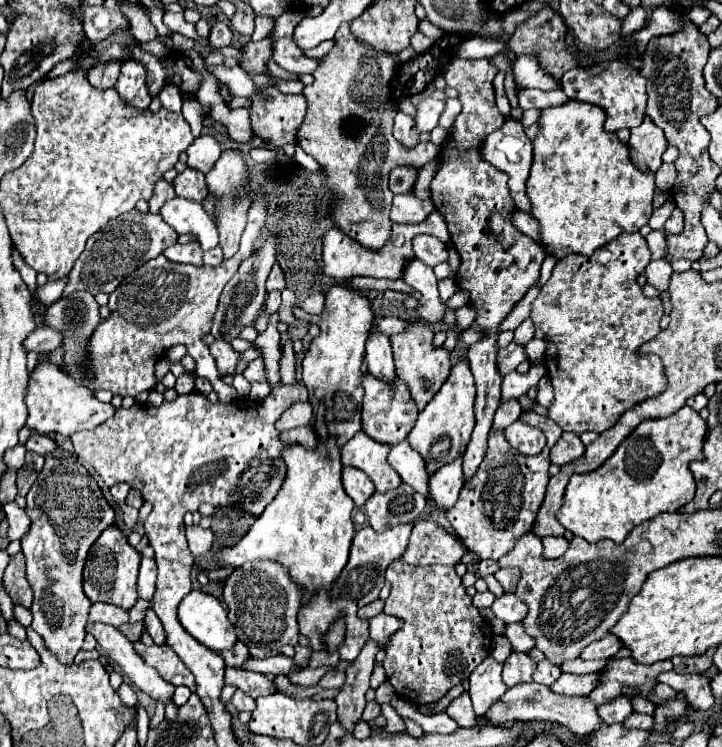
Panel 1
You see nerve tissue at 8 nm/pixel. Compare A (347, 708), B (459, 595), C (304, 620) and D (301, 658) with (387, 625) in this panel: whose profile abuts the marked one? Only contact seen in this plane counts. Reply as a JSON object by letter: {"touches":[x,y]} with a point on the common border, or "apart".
{"A":{"touches":[376,642]},"B":{"touches":[397,630]},"C":{"touches":[368,629]},"D":"apart"}

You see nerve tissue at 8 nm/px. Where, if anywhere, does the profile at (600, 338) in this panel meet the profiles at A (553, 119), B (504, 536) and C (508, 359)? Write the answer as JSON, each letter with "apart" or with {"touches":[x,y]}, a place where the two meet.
{"A":{"touches":[598,247]},"B":{"touches":[555,423]},"C":"apart"}

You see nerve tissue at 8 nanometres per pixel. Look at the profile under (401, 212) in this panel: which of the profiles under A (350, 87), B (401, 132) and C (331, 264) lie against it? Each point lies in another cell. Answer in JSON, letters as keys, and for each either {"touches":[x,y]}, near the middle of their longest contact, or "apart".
{"A":{"touches":[390,210]},"B":"apart","C":{"touches":[415,223]}}

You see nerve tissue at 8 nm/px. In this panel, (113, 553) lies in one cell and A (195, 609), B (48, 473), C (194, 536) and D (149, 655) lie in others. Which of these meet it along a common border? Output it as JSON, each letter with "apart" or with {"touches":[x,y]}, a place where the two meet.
{"A":"apart","B":{"touches":[86,561]},"C":"apart","D":"apart"}

